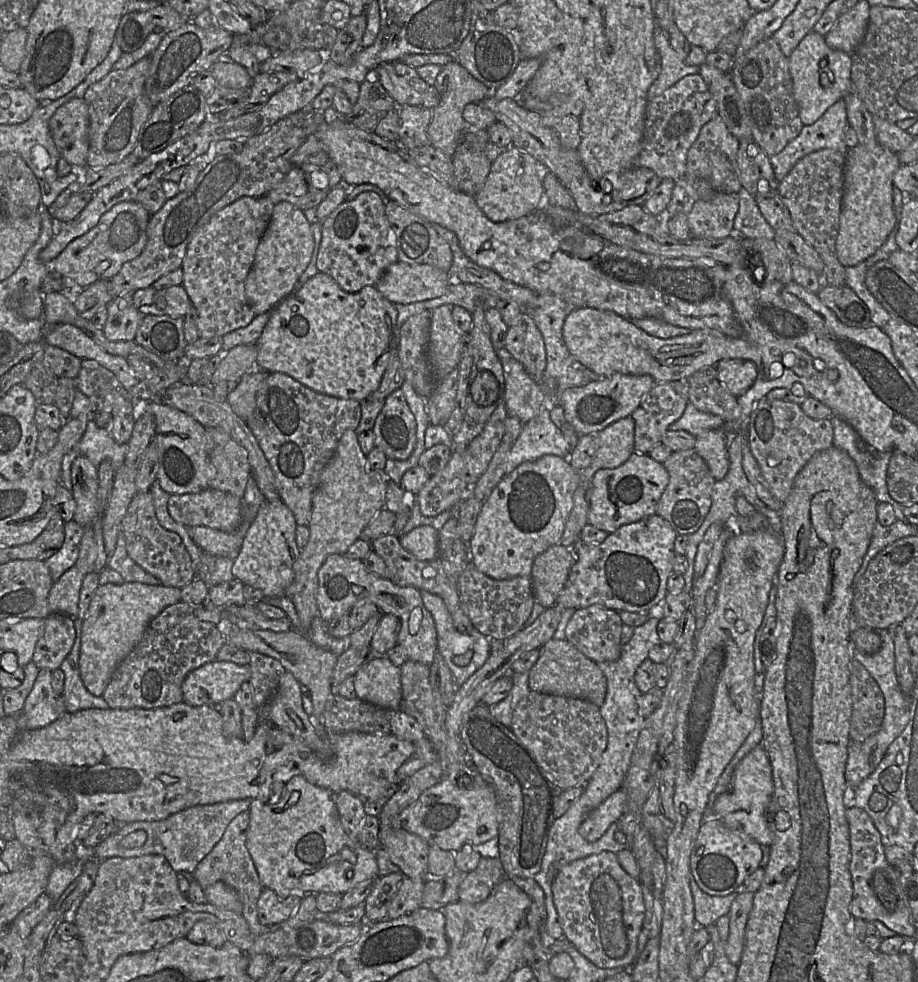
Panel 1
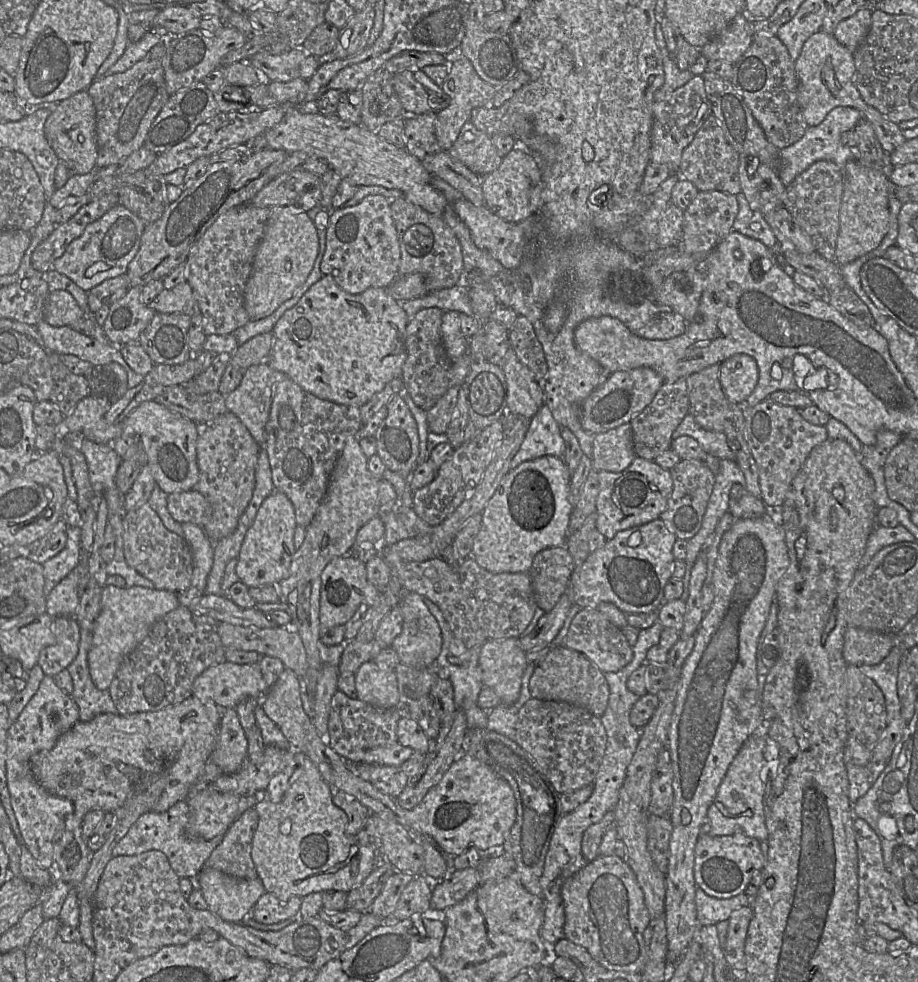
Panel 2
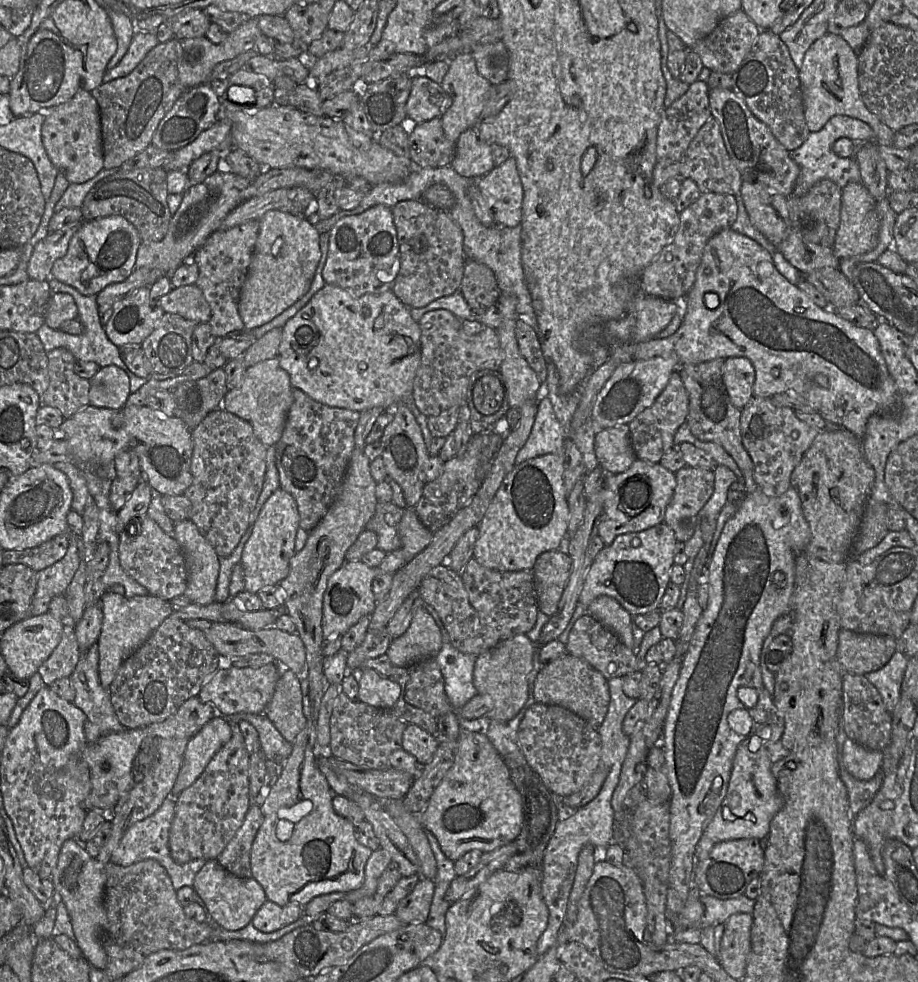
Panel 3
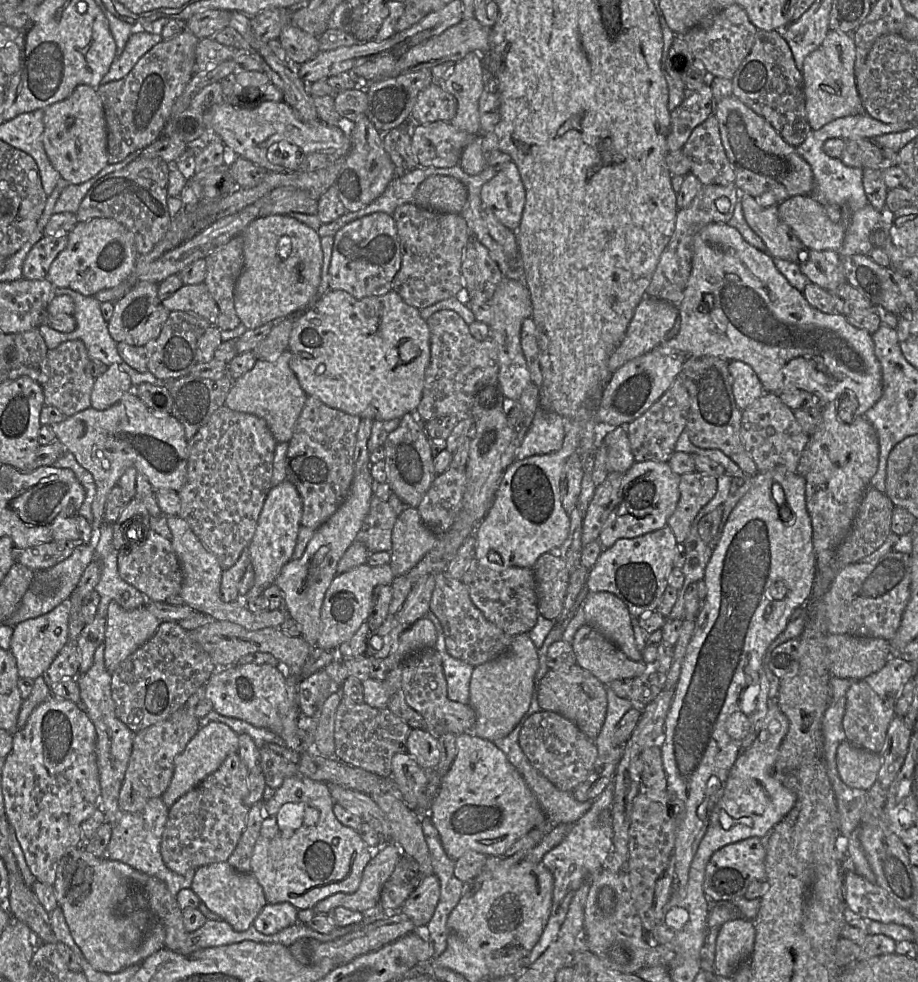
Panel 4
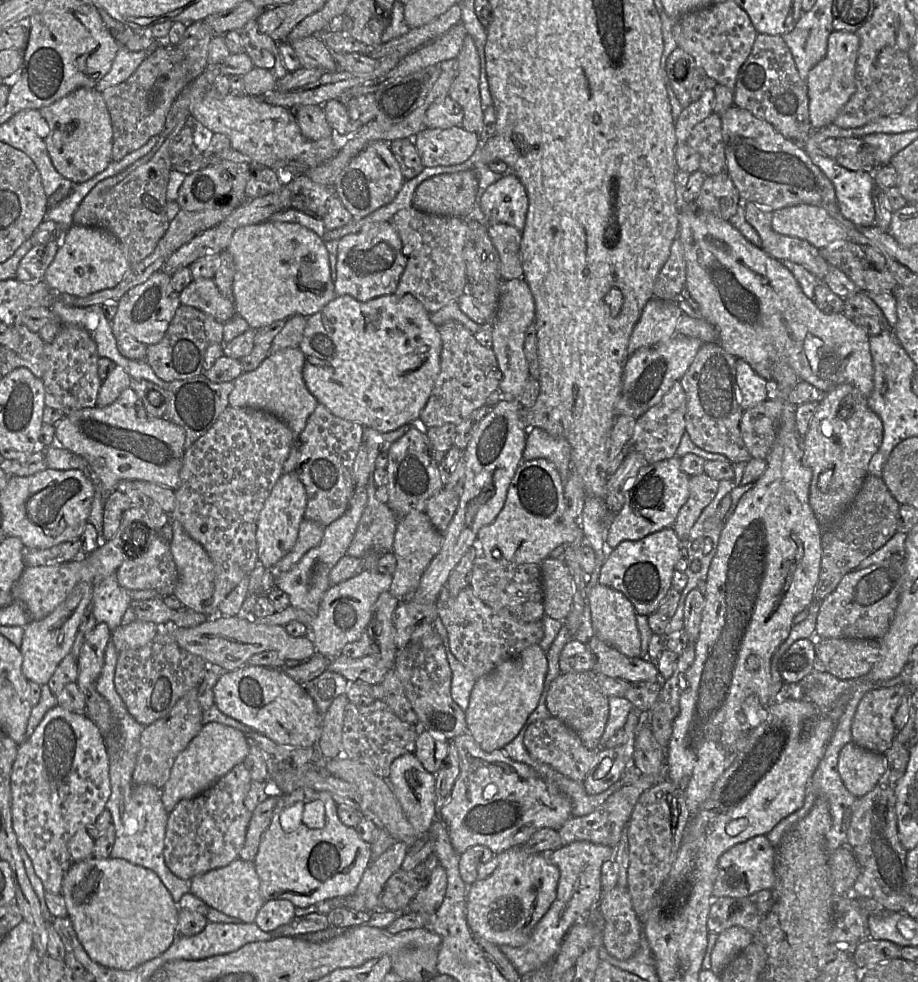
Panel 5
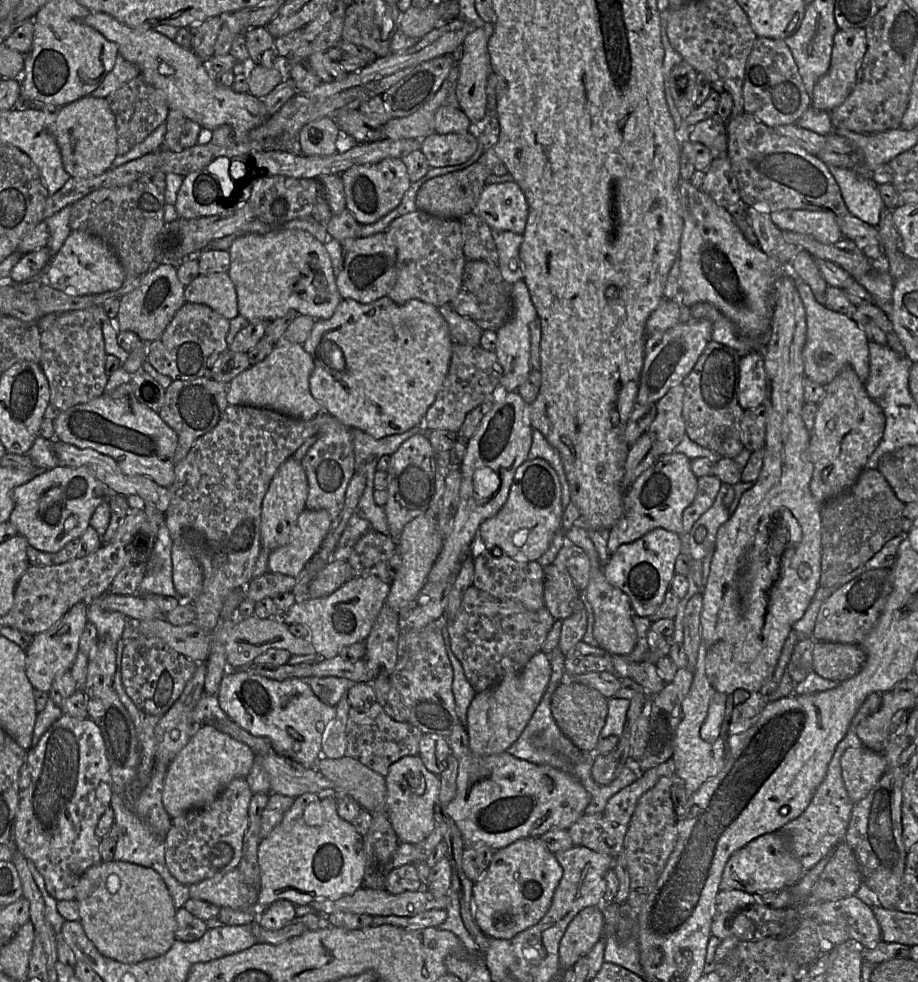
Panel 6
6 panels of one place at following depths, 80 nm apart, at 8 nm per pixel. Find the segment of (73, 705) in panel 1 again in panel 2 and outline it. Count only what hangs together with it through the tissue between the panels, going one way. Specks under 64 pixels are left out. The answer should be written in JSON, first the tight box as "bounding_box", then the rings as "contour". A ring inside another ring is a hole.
{"bounding_box":[67,628,118,722],"contour":[[[80,628],[79,651],[67,667],[72,677],[72,700],[79,709],[79,721],[90,722],[101,714],[118,714],[108,690],[101,691],[94,685],[88,667],[88,652],[91,648],[92,632]]]}

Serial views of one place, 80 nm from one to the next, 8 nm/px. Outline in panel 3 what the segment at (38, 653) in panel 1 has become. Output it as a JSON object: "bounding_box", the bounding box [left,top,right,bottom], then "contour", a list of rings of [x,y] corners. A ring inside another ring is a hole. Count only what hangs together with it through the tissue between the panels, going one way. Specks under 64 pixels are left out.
{"bounding_box":[39,623,81,686],"contour":[[[65,623],[59,645],[39,668],[39,673],[45,684],[51,686],[60,678],[70,678],[80,657],[81,652],[76,637],[75,625]]]}

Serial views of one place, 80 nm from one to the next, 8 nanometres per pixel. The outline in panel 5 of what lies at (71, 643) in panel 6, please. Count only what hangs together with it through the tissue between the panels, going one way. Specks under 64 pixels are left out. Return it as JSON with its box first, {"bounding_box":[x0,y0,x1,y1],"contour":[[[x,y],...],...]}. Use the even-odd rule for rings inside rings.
{"bounding_box":[20,582,94,685],"contour":[[[83,582],[75,586],[67,599],[46,618],[30,621],[24,627],[20,651],[23,656],[22,672],[29,680],[39,685],[48,685],[59,663],[71,653],[76,635],[87,606],[92,601],[94,586]]]}

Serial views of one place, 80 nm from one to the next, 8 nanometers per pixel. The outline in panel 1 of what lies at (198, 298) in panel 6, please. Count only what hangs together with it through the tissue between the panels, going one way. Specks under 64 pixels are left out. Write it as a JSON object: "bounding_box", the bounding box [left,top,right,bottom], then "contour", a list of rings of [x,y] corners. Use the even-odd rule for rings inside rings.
{"bounding_box":[139,285,192,318],"contour":[[[176,285],[156,291],[152,302],[141,306],[139,311],[144,315],[184,318],[192,306],[185,288],[182,285]]]}

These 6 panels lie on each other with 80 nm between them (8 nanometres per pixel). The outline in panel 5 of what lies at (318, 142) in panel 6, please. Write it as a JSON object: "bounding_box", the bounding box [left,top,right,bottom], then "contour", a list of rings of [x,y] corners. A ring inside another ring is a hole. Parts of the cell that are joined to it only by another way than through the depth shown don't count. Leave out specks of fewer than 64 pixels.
{"bounding_box":[293,105,334,141],"contour":[[[303,105],[293,111],[301,133],[306,139],[317,141],[333,137],[334,131],[321,105]]]}

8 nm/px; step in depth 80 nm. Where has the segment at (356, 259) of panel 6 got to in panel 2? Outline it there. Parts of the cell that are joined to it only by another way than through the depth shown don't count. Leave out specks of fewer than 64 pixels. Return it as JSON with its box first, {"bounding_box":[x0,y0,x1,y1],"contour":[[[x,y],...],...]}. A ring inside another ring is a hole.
{"bounding_box":[321,195,400,294],"contour":[[[368,195],[354,206],[333,209],[326,228],[326,249],[321,272],[331,276],[337,285],[350,294],[360,294],[368,288],[387,288],[398,276],[400,245],[388,200],[381,195]]]}

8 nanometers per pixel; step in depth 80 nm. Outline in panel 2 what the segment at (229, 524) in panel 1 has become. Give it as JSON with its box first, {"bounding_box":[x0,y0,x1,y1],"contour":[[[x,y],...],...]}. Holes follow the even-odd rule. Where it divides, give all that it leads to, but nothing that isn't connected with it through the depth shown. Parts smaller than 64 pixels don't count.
{"bounding_box":[167,491,212,527],"contour":[[[198,491],[175,492],[168,495],[167,509],[179,523],[193,523],[203,527],[212,517],[212,507]]]}

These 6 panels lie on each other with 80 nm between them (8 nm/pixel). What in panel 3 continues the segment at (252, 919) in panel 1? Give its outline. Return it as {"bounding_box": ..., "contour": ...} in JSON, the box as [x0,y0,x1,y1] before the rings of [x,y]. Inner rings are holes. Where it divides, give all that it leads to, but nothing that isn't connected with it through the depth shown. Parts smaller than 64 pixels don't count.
{"bounding_box":[216,804,262,878],"contour":[[[252,804],[243,824],[216,859],[225,870],[240,878],[252,877],[251,849],[262,822],[260,805]]]}

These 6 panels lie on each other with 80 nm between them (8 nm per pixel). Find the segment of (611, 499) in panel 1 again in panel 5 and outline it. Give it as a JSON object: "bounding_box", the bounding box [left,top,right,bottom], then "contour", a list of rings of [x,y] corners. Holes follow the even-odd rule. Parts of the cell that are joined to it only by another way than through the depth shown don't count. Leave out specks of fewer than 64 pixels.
{"bounding_box":[606,456,690,549],"contour":[[[674,456],[667,460],[648,464],[641,468],[626,492],[626,500],[621,510],[615,514],[609,527],[606,542],[614,549],[624,540],[637,541],[664,528],[673,527],[681,507],[689,498],[690,476],[681,469],[681,457]]]}

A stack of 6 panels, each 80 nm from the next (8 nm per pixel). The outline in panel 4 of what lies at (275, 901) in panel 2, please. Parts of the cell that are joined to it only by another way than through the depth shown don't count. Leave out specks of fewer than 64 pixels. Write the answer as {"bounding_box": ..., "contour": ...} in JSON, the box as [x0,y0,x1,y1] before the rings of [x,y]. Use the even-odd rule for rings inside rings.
{"bounding_box":[253,902,298,935],"contour":[[[289,902],[267,903],[255,918],[253,925],[259,932],[270,935],[294,925],[298,909]]]}

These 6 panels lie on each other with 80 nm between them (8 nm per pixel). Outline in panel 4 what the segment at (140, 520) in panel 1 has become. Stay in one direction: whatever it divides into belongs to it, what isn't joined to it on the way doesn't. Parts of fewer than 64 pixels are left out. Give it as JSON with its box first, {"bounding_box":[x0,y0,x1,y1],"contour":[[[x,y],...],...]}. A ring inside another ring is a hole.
{"bounding_box":[118,528,183,602],"contour":[[[148,528],[143,540],[130,544],[125,541],[118,552],[118,572],[125,582],[153,602],[166,602],[170,596],[179,595],[182,588],[183,573],[172,542],[151,528]]]}

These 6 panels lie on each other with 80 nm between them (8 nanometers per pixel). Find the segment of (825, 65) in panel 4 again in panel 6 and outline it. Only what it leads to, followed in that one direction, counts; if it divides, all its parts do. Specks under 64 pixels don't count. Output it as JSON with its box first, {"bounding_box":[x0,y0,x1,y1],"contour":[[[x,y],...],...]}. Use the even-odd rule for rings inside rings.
{"bounding_box":[811,28,867,112],"contour":[[[865,28],[838,30],[834,35],[831,63],[828,71],[816,82],[811,94],[811,106],[831,112],[840,106],[854,88],[858,70],[867,50]]]}

